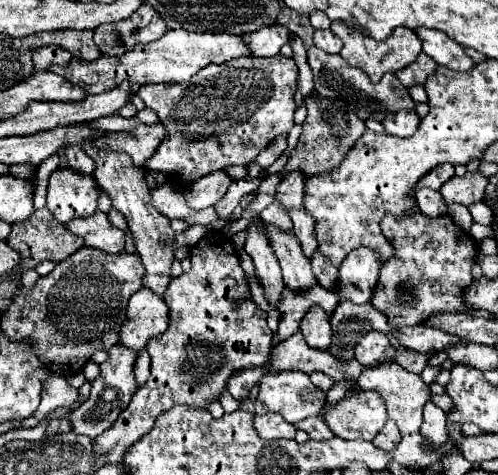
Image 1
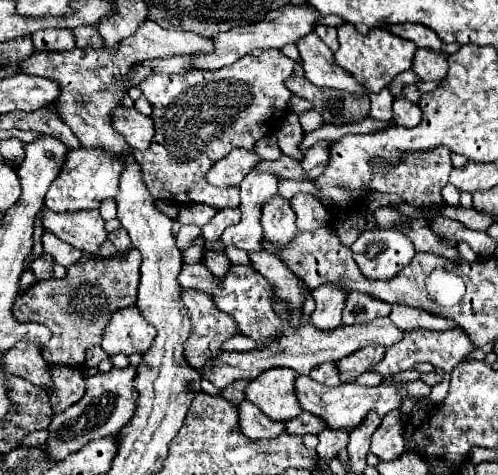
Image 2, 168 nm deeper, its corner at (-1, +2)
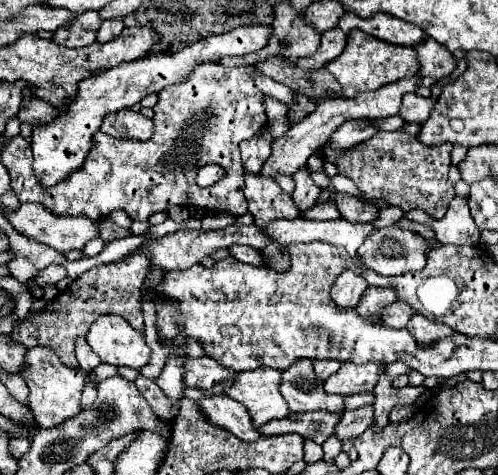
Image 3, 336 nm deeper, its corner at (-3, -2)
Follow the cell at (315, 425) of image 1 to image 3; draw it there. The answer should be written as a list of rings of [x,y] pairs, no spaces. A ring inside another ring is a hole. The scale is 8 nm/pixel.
[[[313,411],[313,413],[291,413],[285,419],[269,421],[261,427],[261,433],[271,435],[287,435],[287,433],[299,433],[303,439],[311,439],[315,443],[325,443],[337,425],[341,415],[329,413],[329,411]]]

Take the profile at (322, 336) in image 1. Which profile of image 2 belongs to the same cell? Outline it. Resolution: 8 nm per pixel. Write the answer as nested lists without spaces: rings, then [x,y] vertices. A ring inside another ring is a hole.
[[[325,283],[325,285],[317,287],[313,291],[313,299],[315,299],[317,307],[311,313],[311,323],[319,329],[339,327],[347,295],[349,295],[347,289],[343,289],[339,285],[333,285],[333,283]]]

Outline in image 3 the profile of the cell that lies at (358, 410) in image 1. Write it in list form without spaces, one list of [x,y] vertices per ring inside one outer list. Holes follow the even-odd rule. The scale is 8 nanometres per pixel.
[[[299,359],[283,371],[281,395],[293,413],[305,411],[345,411],[343,395],[329,395],[323,383],[309,383],[309,359]]]

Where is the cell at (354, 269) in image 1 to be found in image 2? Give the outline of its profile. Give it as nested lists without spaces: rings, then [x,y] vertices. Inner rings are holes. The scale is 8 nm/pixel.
[[[393,229],[363,231],[351,245],[351,251],[363,275],[369,279],[391,279],[391,275],[397,275],[415,255],[413,243]]]

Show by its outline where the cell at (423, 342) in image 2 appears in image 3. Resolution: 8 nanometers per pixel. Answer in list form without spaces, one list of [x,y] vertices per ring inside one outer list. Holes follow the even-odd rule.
[[[415,313],[415,315],[409,319],[407,331],[417,339],[417,343],[427,345],[427,347],[429,347],[429,343],[437,343],[437,339],[443,339],[443,337],[453,335],[453,329],[445,327],[443,323],[429,321],[429,319],[425,319],[421,313]]]

